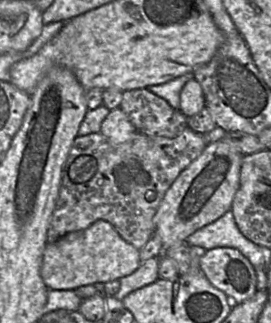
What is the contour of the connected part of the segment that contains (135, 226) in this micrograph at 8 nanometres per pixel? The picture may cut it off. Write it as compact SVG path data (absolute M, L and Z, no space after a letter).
M190 127L184 129L181 134L174 138L148 137L142 133L137 133L131 140L125 143L114 143L105 137L101 132L91 133L85 136L78 135L73 142L68 158L63 166L60 191L48 230L48 242L55 242L70 232L87 229L97 220L105 220L115 228L122 239L140 251L155 233L154 216L167 190L180 173L185 170L196 158L198 158L205 149L207 142L204 140L203 135L204 134L194 132Z

